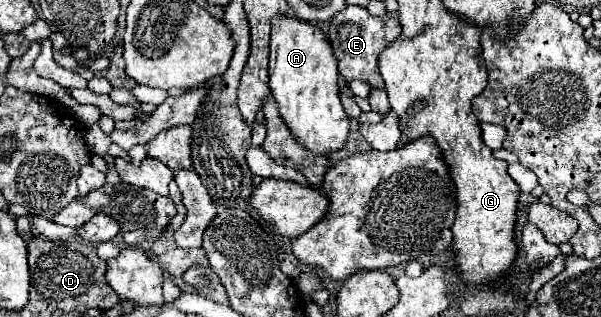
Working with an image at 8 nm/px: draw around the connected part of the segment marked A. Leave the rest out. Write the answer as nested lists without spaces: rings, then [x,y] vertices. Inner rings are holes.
[[[274,17],[272,19],[272,35],[270,35],[270,63],[268,63],[268,85],[274,101],[278,103],[278,113],[290,129],[292,137],[314,155],[330,155],[332,151],[340,151],[348,139],[348,117],[342,109],[338,97],[338,61],[330,49],[328,37],[322,33],[318,25],[308,25],[296,17]]]

